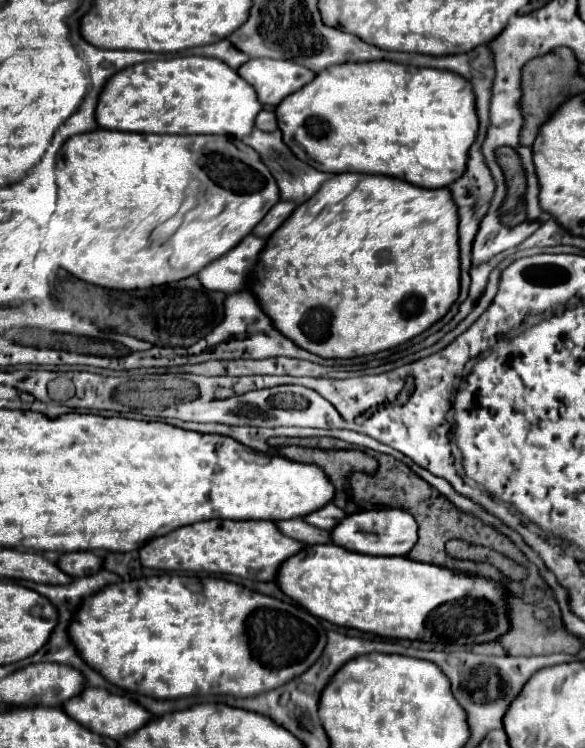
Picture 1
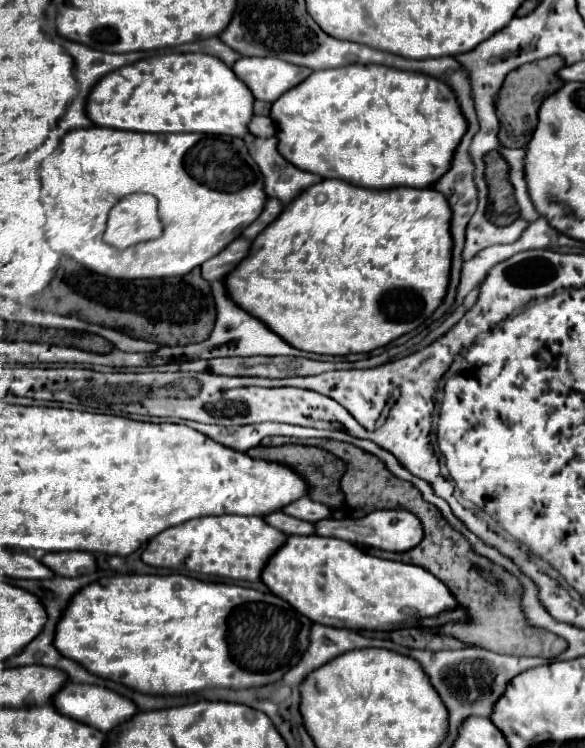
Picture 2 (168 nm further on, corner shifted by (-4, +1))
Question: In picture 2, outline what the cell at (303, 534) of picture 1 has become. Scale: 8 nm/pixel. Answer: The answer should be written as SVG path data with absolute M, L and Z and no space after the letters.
M274 512L274 514L268 514L264 516L264 520L278 528L280 532L284 532L286 536L312 536L316 534L316 526L312 522L304 522L304 520L298 520L298 518L292 518L284 512Z

